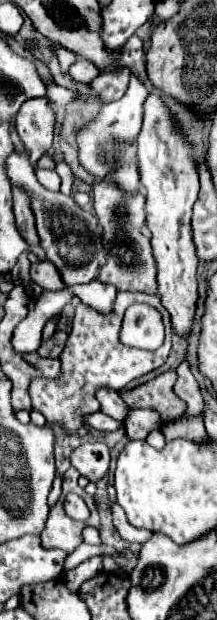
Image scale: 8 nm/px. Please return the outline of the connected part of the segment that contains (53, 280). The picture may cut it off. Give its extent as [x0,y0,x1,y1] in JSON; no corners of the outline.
[30,260,66,292]

